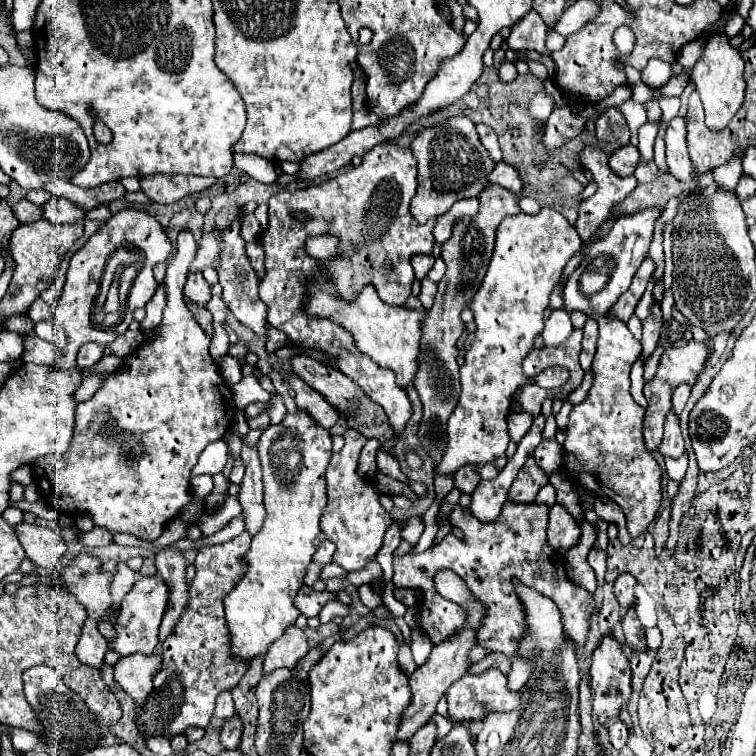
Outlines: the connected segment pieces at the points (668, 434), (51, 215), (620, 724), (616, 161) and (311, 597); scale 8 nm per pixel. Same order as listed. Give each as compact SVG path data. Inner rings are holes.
M675 414L667 416L667 428L665 428L665 436L663 436L663 446L659 448L659 452L663 452L663 456L671 456L671 458L679 458L685 448L683 448L683 438L681 438L681 430L679 430L679 420Z
M53 196L47 204L41 206L41 210L43 210L43 218L49 220L51 224L57 224L57 226L79 222L85 218L85 212L87 212L63 196Z
M615 720L611 726L609 726L609 740L611 740L611 746L621 750L625 744L627 744L627 738L629 738L629 730L627 730L627 724L623 720Z
M623 146L619 150L615 150L611 156L609 156L609 166L615 174L619 176L627 176L627 174L633 174L637 164L639 164L639 150L635 146Z
M303 586L295 596L295 606L305 618L313 618L331 600L331 592L317 592L311 586Z

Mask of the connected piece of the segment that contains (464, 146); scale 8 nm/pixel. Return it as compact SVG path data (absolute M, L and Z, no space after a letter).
M455 116L441 126L419 132L411 150L419 162L419 188L417 196L411 200L411 216L417 224L425 224L427 220L445 214L457 200L475 198L483 190L483 184L487 184L487 176L495 166L479 142L475 124L465 116Z

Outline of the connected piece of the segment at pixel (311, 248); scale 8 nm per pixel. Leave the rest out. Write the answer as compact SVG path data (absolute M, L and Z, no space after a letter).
M311 236L305 242L305 252L321 262L331 262L339 256L339 240L333 236Z

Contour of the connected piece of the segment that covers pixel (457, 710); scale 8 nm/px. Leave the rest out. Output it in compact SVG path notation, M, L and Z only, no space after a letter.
M491 668L485 674L473 676L465 674L461 676L451 688L447 690L447 702L449 702L449 718L453 722L465 722L465 720L483 720L489 712L505 712L519 704L519 692L511 692L507 688L507 678L499 670Z

